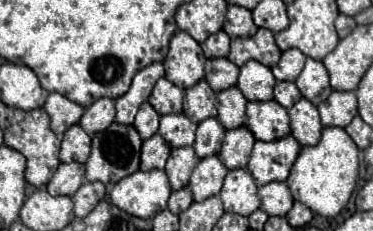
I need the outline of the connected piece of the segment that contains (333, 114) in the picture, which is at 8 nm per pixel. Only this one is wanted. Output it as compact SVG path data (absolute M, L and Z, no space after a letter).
M333 90L331 96L321 102L319 106L323 126L339 126L345 128L357 116L357 96L355 92L337 92Z

